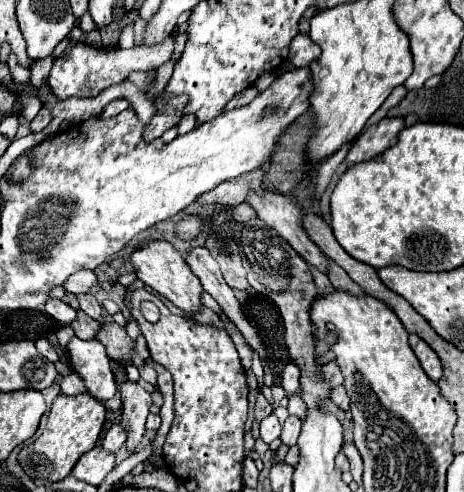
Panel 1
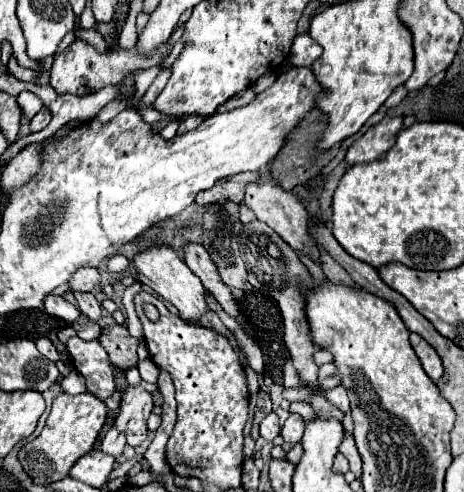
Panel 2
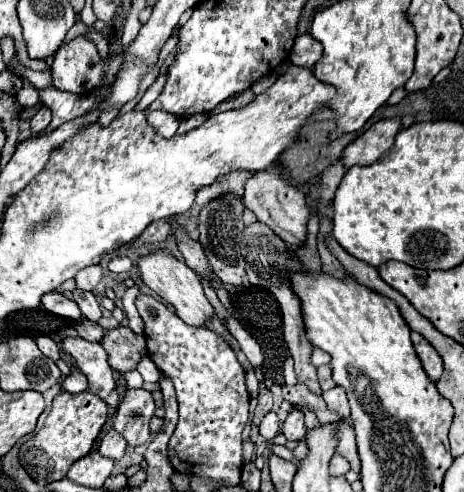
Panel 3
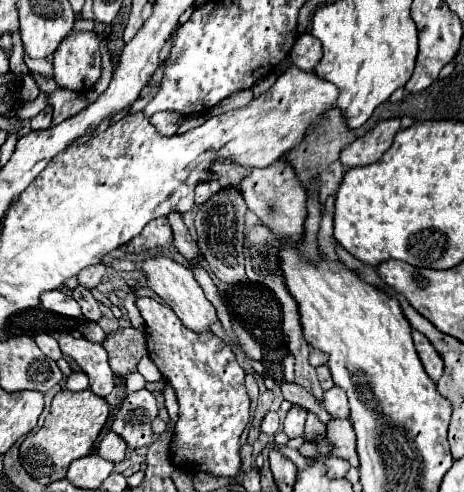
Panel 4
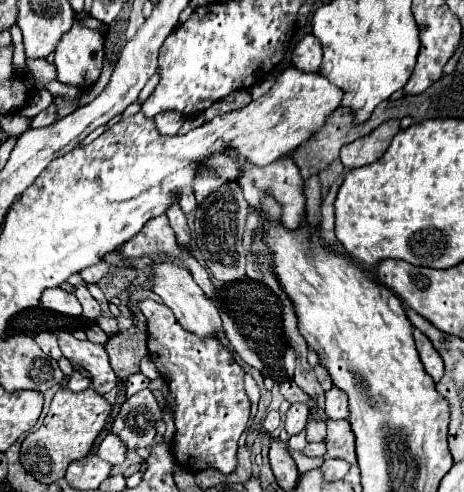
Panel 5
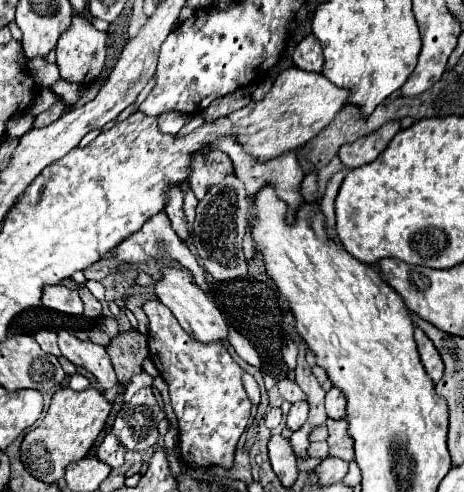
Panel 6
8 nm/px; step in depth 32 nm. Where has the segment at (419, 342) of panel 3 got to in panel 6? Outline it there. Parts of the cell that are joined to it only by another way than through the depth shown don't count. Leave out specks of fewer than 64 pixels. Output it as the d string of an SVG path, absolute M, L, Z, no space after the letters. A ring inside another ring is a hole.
M416 328L416 344L418 344L418 352L420 352L420 360L428 372L428 376L434 380L434 382L440 382L442 374L444 374L444 364L442 364L442 358L436 350L436 346L432 344L432 340L420 330Z

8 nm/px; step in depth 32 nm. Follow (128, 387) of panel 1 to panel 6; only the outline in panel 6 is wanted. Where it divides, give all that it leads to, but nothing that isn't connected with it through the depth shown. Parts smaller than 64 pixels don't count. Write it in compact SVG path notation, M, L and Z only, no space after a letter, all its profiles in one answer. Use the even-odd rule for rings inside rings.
M146 386L122 406L114 420L112 434L126 450L142 452L158 444L158 424L164 418L164 410L158 406L152 388Z

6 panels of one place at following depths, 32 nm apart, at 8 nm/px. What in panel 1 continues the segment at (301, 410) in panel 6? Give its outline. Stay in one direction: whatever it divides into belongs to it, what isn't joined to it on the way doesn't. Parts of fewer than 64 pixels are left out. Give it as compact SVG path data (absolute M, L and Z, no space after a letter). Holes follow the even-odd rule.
M290 416L284 426L282 426L282 444L288 444L288 446L294 446L298 442L298 436L302 432L302 420L298 416Z

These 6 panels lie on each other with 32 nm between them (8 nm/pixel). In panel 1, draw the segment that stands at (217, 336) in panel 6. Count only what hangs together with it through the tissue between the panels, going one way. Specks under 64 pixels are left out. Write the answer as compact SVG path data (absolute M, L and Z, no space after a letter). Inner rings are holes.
M152 240L144 248L134 252L130 262L136 270L136 276L146 286L154 288L160 296L164 296L174 306L178 306L188 318L194 318L200 312L200 308L202 308L200 296L202 296L204 288L200 288L200 280L196 280L196 276L192 276L192 270L188 268L186 260L172 248L172 244L168 244L164 240Z

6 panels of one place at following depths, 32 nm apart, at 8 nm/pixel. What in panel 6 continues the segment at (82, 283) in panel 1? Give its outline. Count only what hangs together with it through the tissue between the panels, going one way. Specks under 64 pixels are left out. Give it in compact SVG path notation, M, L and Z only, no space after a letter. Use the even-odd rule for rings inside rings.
M162 210L160 214L148 218L146 224L144 224L138 232L134 232L134 234L128 236L128 238L124 238L122 244L118 244L118 246L114 248L112 258L100 260L100 262L88 266L84 272L86 272L86 278L88 278L88 280L102 280L102 278L106 278L108 274L118 272L120 266L138 266L138 264L144 264L144 262L148 262L148 260L172 260L172 262L178 262L180 266L184 266L186 270L190 270L196 284L204 290L204 292L210 292L210 286L212 285L206 280L206 271L200 268L198 260L196 260L196 258L192 256L192 252L188 250L188 244L174 232L174 228L172 228L172 224L170 224L170 220L168 220L168 216L166 216L164 210Z

